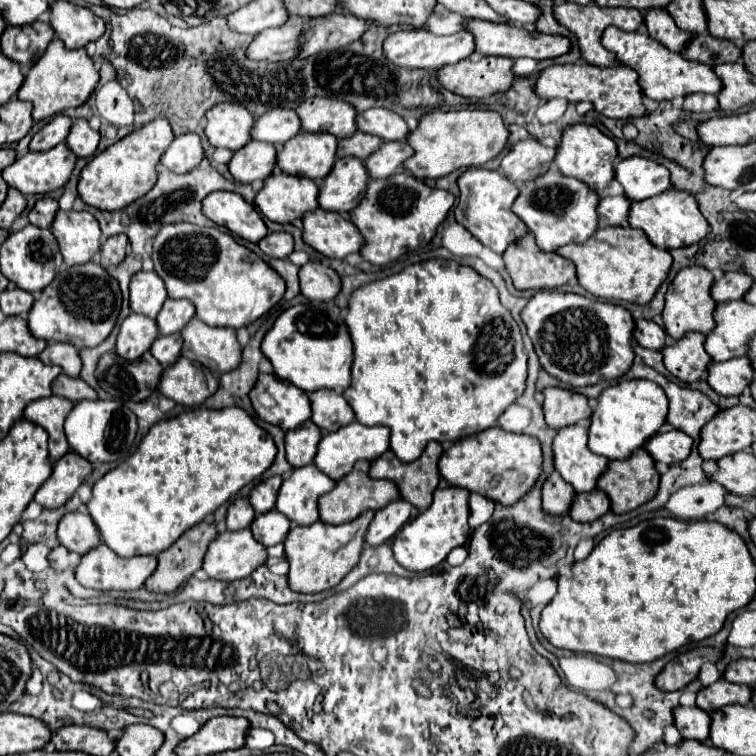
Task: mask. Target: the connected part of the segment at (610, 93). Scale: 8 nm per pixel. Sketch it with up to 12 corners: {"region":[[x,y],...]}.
{"region":[[552,64],[534,92],[590,100],[608,118],[642,116],[638,74],[624,64]]}

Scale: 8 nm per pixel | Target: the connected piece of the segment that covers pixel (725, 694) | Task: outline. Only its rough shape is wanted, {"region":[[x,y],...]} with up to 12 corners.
{"region":[[726,682],[698,692],[696,704],[712,714],[728,704],[750,704],[752,688]]}

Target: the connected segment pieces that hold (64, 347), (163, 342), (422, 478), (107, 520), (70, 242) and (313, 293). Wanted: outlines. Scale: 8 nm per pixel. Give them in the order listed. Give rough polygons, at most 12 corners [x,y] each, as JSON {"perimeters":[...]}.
{"perimeters":[[[52,342],[40,354],[44,364],[80,376],[80,352],[68,342]],[[180,334],[158,336],[150,354],[172,366],[182,352]],[[428,442],[422,456],[402,462],[384,452],[370,476],[394,480],[404,500],[424,510],[438,488],[444,448]],[[246,410],[154,424],[94,484],[118,556],[156,556],[274,464]],[[60,210],[52,234],[68,266],[100,252],[90,212]],[[322,262],[300,268],[308,300],[330,302],[342,290],[340,276]]]}

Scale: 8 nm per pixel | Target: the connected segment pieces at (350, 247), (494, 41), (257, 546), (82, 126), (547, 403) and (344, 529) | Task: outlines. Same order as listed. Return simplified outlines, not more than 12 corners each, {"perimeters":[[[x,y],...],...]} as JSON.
{"perimeters":[[[318,208],[302,222],[304,242],[326,258],[360,252],[350,216]],[[466,20],[476,52],[562,56],[570,48],[564,36],[528,32],[522,26]],[[250,528],[220,532],[204,570],[214,580],[250,576],[268,558]],[[84,118],[72,124],[68,148],[80,158],[92,156],[100,134]],[[544,388],[544,416],[554,430],[590,420],[588,398]],[[374,512],[294,526],[290,588],[332,590],[360,562]]]}

